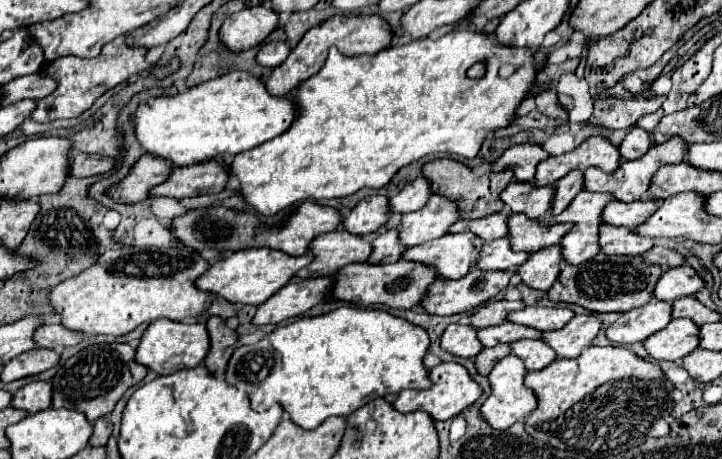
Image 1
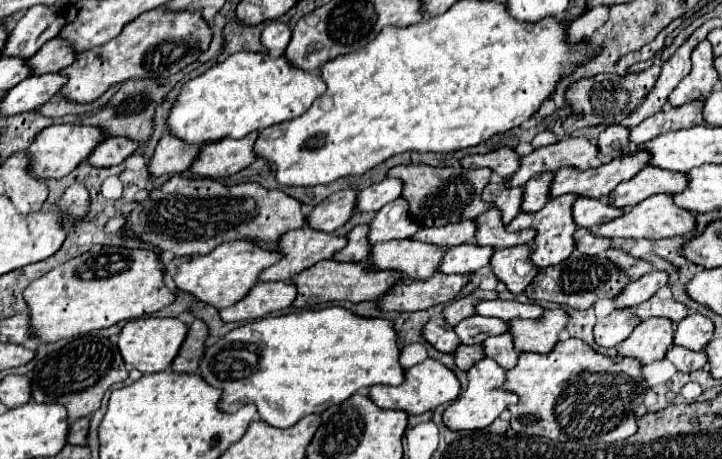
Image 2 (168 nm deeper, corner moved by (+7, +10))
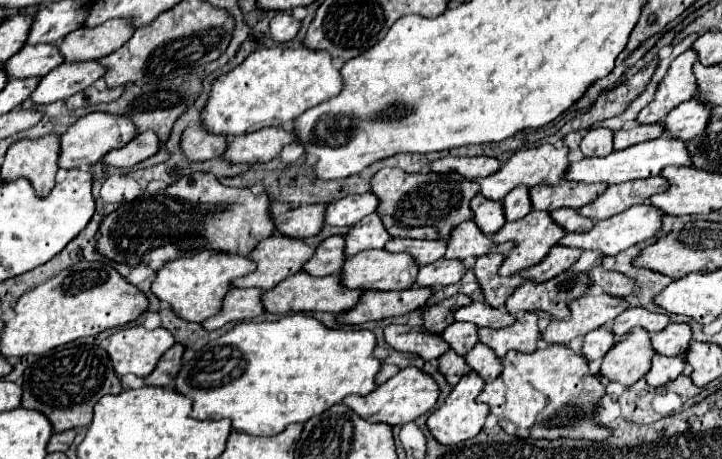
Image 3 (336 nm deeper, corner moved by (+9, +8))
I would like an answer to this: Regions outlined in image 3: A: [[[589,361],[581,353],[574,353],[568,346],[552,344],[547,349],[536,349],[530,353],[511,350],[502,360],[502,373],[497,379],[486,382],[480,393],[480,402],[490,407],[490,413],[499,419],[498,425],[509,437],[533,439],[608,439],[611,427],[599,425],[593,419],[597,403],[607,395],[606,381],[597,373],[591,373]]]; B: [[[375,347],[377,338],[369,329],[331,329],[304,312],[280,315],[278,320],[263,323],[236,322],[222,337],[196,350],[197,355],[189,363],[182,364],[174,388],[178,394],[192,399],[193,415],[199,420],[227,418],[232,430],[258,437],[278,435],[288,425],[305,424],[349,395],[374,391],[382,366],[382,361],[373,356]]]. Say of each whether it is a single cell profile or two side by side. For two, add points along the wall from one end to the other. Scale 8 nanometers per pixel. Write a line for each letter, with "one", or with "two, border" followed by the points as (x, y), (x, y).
A: one
B: one

